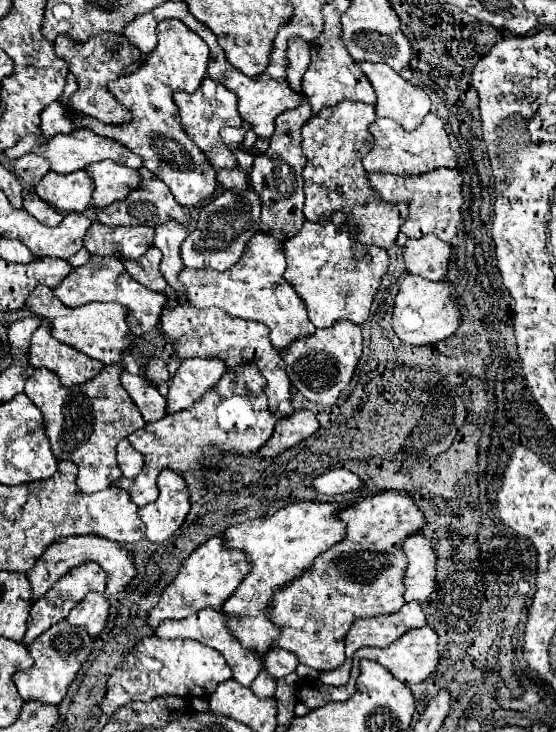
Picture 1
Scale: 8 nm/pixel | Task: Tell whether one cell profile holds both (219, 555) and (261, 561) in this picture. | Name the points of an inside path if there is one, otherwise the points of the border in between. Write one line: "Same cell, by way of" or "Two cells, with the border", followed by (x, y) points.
Two cells, with the border (221, 611), (224, 602), (234, 595), (242, 580), (251, 572), (252, 567), (248, 553), (239, 548), (227, 547), (222, 536)

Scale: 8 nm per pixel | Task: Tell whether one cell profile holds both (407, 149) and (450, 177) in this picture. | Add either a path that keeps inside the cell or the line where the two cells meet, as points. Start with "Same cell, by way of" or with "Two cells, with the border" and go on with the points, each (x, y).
Two cells, with the border (367, 173), (390, 173), (406, 177), (419, 176), (420, 174), (426, 172), (436, 171), (438, 168), (457, 167)

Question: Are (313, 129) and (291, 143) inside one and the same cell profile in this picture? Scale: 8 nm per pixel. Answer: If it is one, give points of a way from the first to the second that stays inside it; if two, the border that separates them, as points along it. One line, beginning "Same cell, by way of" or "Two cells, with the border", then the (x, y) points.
Two cells, with the border (305, 219), (303, 213), (305, 192), (302, 174), (307, 158), (306, 155), (303, 155), (301, 129), (313, 116), (313, 113)

